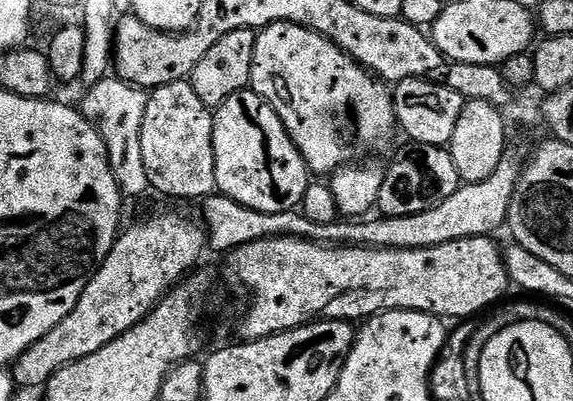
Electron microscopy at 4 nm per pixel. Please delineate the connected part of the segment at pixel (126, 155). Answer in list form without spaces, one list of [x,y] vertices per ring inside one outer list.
[[[113,75],[106,76],[97,85],[84,92],[85,97],[79,103],[79,110],[103,137],[107,145],[108,160],[116,183],[120,185],[126,197],[139,197],[150,190],[146,165],[142,153],[142,125],[150,94],[144,89],[133,87]]]

